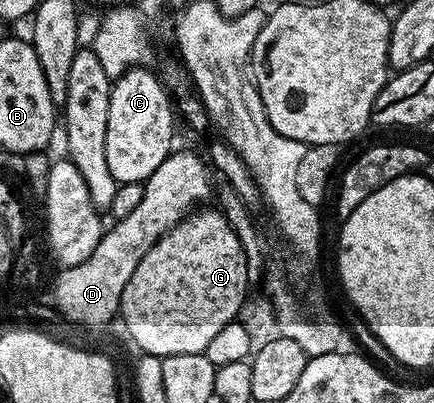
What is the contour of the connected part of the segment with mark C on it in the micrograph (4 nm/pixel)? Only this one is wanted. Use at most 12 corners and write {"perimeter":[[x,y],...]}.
{"perimeter":[[132,67],[111,84],[105,161],[143,183],[173,150],[162,78]]}

